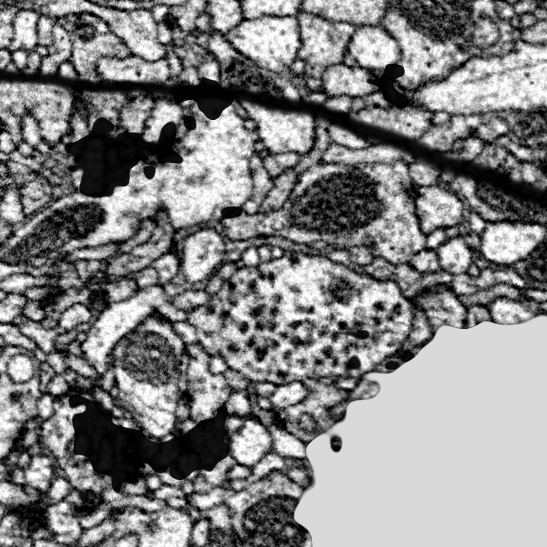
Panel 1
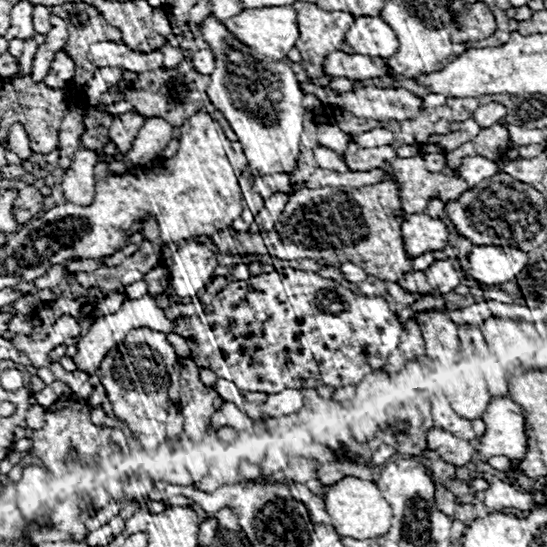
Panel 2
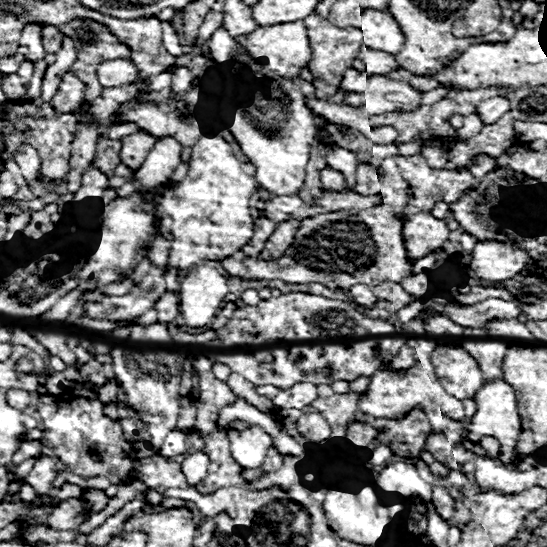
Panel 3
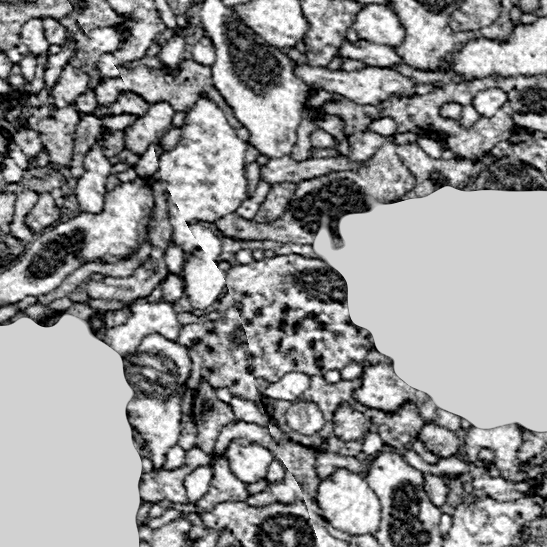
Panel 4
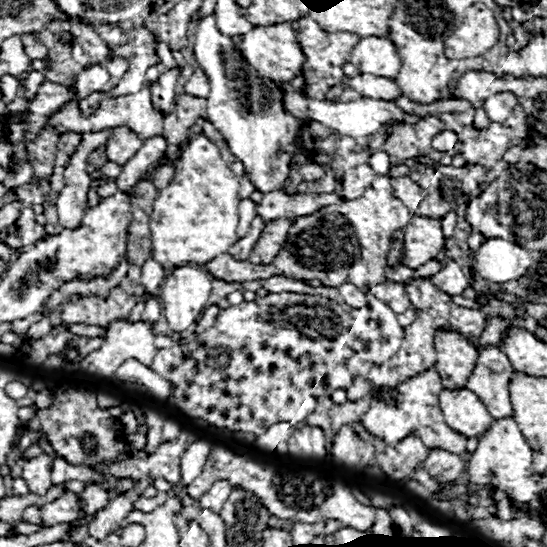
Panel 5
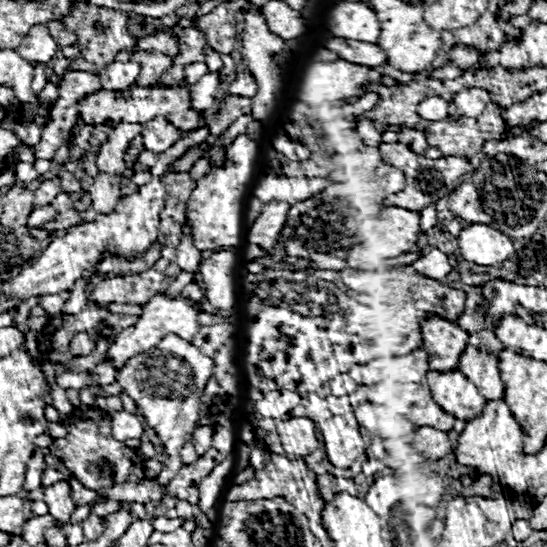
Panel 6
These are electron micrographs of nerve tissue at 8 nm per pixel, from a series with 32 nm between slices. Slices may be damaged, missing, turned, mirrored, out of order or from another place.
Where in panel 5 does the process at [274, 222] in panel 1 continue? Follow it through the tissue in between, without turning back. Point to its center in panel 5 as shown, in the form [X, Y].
[350, 242]

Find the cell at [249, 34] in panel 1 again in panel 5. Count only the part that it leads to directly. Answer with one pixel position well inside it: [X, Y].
[273, 50]

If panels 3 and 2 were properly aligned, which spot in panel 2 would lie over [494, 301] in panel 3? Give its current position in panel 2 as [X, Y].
[491, 303]

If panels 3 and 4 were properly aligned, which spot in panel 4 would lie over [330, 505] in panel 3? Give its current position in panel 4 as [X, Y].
[321, 495]

